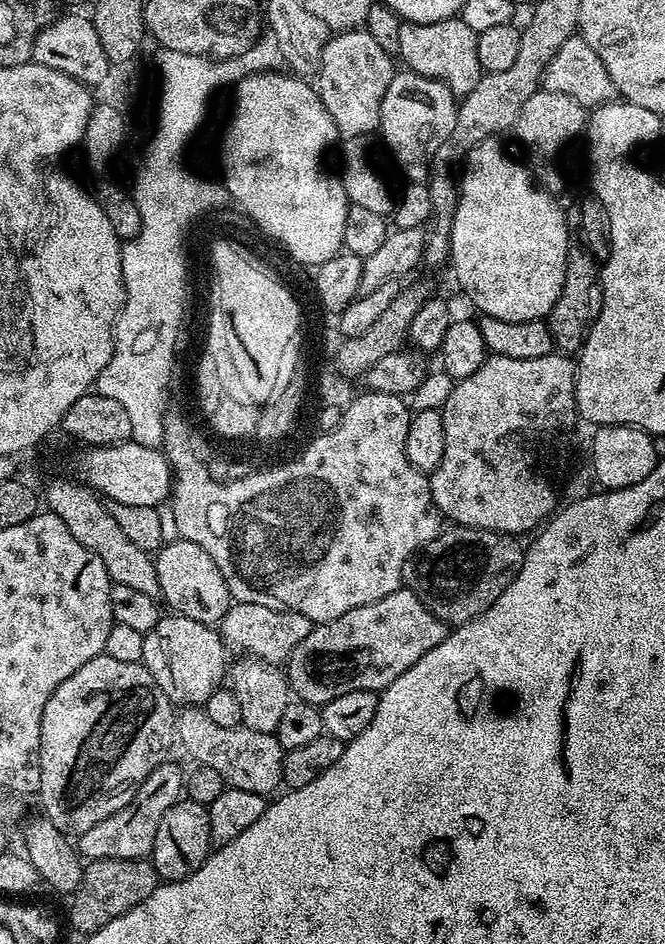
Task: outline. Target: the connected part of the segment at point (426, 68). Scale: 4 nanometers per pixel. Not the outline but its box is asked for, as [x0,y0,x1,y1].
[398,18,482,98]

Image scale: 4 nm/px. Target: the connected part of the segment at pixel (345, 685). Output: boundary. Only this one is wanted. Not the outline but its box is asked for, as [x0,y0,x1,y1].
[286,586,446,706]

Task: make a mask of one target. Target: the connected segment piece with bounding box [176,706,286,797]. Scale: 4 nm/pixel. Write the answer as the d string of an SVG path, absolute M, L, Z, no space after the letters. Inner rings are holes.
M188 706L184 713L176 716L178 744L184 747L186 755L196 764L205 764L222 774L225 785L238 790L250 790L253 794L271 797L281 787L284 775L282 762L286 749L276 741L270 732L259 732L238 726L218 726L210 722L203 707ZM273 791L273 792L272 792Z

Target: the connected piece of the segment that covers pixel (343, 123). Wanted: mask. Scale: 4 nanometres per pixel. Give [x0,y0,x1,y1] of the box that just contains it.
[318,30,394,137]

